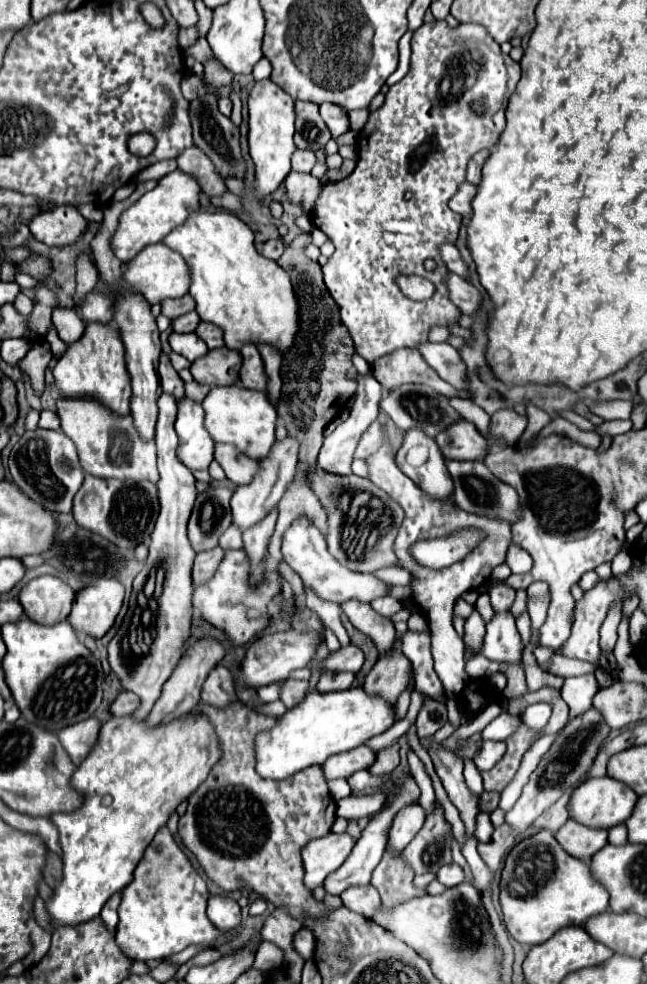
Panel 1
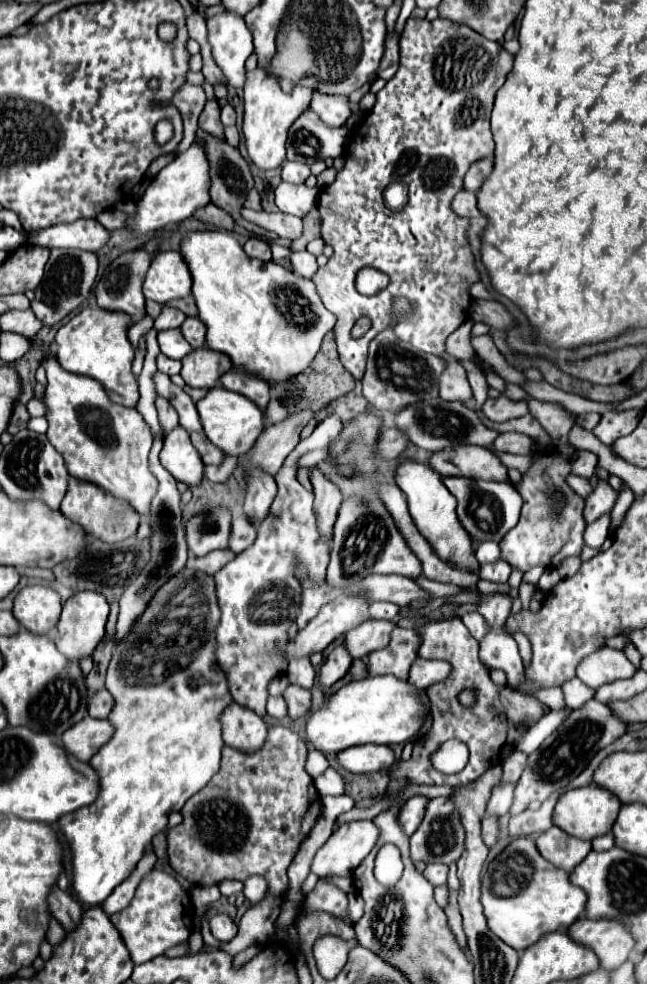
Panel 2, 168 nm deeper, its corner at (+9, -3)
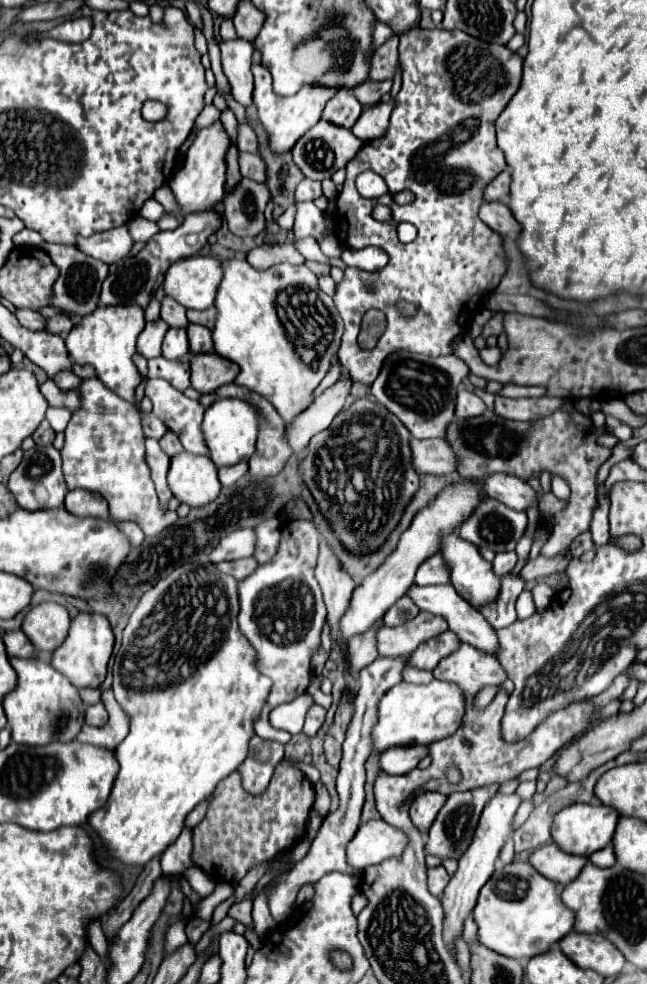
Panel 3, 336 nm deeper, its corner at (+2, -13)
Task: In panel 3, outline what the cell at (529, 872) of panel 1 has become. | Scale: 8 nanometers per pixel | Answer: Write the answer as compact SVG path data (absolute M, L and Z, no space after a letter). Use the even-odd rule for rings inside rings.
M513 861L497 869L483 885L473 909L473 921L479 927L481 945L499 955L527 961L549 951L553 943L561 941L573 929L575 913L561 903L553 881L539 875L529 863Z

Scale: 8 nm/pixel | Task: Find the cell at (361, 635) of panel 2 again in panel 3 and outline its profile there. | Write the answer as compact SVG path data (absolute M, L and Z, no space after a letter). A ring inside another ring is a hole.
M421 611L415 619L399 627L383 625L377 633L377 649L379 649L379 655L387 655L387 657L411 655L411 651L415 651L419 643L435 635L441 635L447 629L449 625L443 617Z

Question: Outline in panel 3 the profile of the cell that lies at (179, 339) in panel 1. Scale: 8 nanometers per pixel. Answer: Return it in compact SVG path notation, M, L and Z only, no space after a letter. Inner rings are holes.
M169 327L169 331L165 333L163 339L163 357L165 359L179 359L189 351L189 341L187 341L187 333L183 327Z

